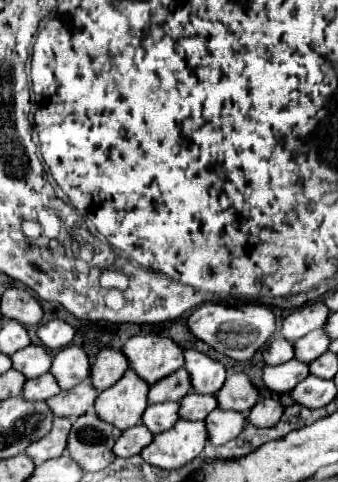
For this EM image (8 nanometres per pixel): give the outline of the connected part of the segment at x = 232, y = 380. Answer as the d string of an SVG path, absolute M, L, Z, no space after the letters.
M243 372L229 376L227 384L223 384L223 388L217 394L219 408L237 410L243 414L249 414L259 398L261 398L261 392L255 388L251 378Z

